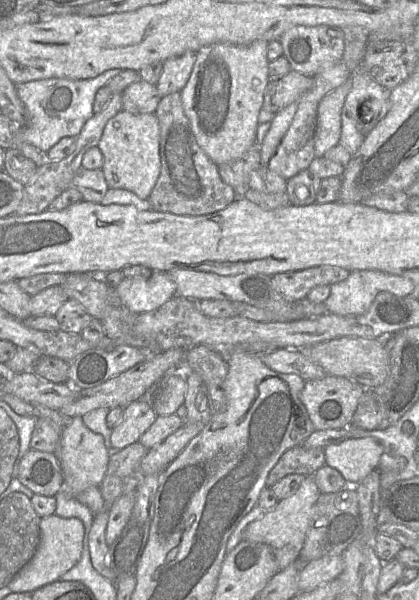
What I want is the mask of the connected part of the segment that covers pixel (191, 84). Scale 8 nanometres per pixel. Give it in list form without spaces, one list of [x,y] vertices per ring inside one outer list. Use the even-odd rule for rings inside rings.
[[[263,40],[246,46],[215,43],[195,53],[181,102],[198,145],[217,166],[243,158],[256,145],[258,116],[270,81],[267,46]]]

